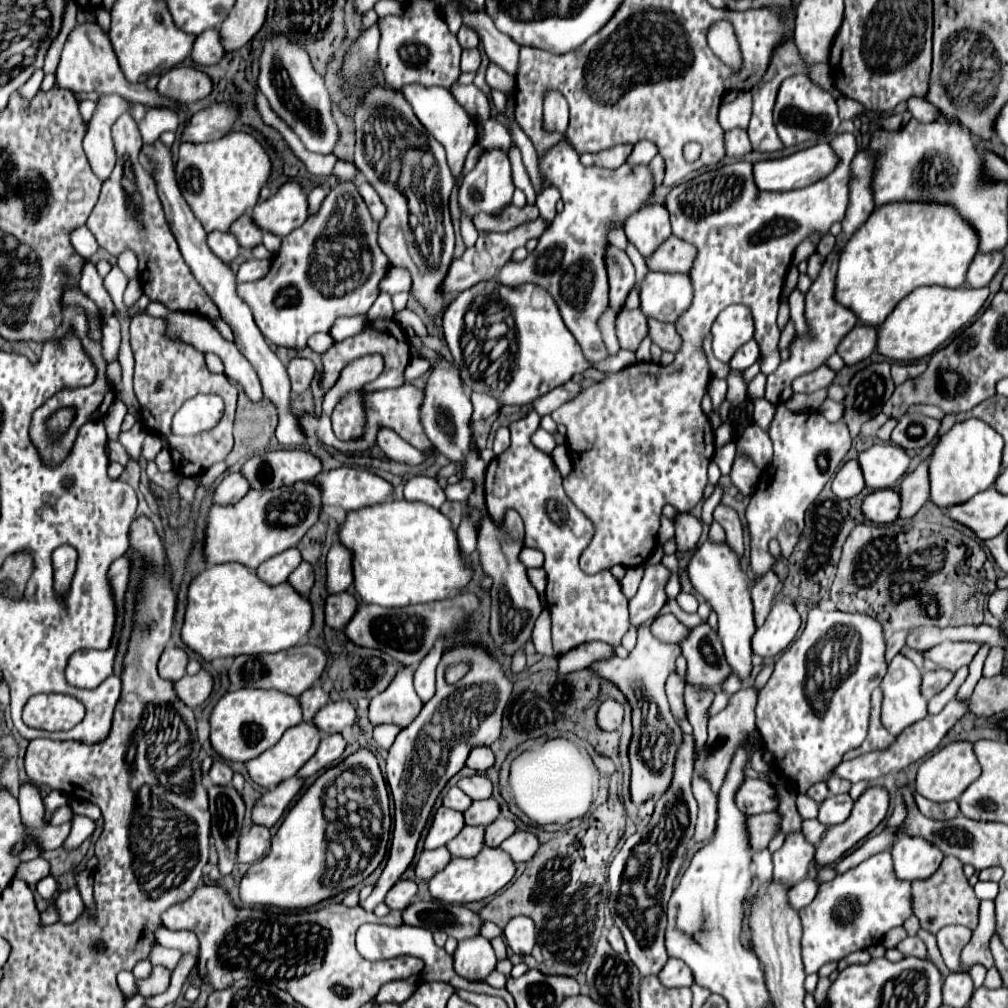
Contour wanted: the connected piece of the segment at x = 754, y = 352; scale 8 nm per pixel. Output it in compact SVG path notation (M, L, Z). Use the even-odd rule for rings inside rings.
M752 339L752 341L748 341L746 345L742 345L742 347L734 353L734 357L730 359L730 367L732 367L734 371L744 371L744 369L748 369L752 363L756 363L756 359L758 359L758 343Z

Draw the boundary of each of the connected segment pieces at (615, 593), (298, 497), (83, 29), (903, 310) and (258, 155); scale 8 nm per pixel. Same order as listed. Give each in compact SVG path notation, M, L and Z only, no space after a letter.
M531 411L525 418L514 421L510 425L512 433L512 445L502 455L492 459L492 463L486 469L486 499L490 505L490 513L494 517L502 517L506 509L516 509L526 525L526 547L536 547L546 555L544 569L548 573L548 587L546 587L546 603L548 611L552 615L552 643L554 651L558 655L568 653L570 649L588 643L588 641L604 641L608 645L618 645L624 633L630 627L628 621L628 599L624 597L620 583L612 577L610 571L596 573L596 577L586 575L578 567L578 557L584 551L584 547L590 543L592 537L592 525L590 519L584 517L578 509L574 509L574 503L568 499L568 495L562 489L562 477L556 469L556 463L552 457L540 449L536 449L530 443L530 435L540 426L541 417L535 411Z
M300 481L298 485L282 487L276 491L252 489L246 493L246 497L242 497L242 501L238 501L238 505L212 505L206 517L202 557L208 565L236 561L256 571L258 565L266 559L298 545L310 525L318 521L320 505L318 487L312 481Z
M78 23L72 29L72 33L68 35L68 39L64 43L64 49L62 49L60 65L58 65L58 71L56 71L56 83L62 89L72 89L72 93L88 93L88 95L116 93L130 103L142 103L142 105L148 105L148 107L182 109L182 105L178 101L160 95L156 89L148 89L146 83L130 85L124 79L124 75L120 71L120 65L118 65L118 59L114 55L114 49L110 45L110 39L98 23Z
M918 287L906 295L886 321L878 327L876 351L892 361L916 361L932 355L954 331L970 323L988 297L988 287L982 289L942 289L942 287Z
M228 133L218 141L210 141L210 143L202 143L202 145L180 145L180 153L178 153L178 161L176 161L176 179L180 185L180 191L184 195L184 199L188 201L190 209L194 211L194 215L200 219L200 223L204 225L206 233L212 231L228 231L228 227L244 213L250 211L260 195L262 185L266 183L268 175L270 175L270 159L266 155L266 151L262 149L262 145L248 133Z

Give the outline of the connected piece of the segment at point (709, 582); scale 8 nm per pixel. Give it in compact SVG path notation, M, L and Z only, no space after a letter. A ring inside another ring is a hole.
M706 539L692 559L686 565L686 573L698 593L704 595L704 599L712 605L712 609L718 615L718 635L722 639L726 659L730 661L734 673L746 681L752 671L752 649L750 649L750 639L756 631L754 617L752 617L752 599L746 583L746 573L740 563L740 555L726 543L714 543Z

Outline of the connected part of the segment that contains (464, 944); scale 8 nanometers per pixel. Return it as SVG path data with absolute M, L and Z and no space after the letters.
M482 935L458 941L454 951L454 969L468 981L482 981L492 969L496 969L496 955L490 941Z

